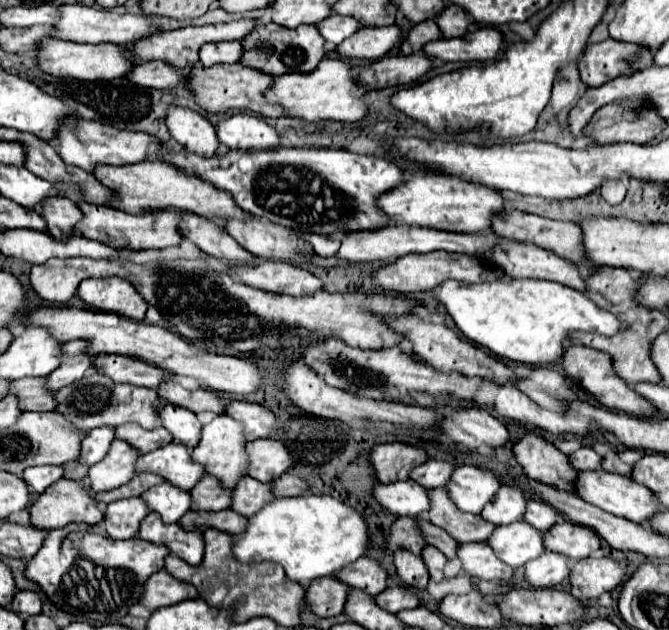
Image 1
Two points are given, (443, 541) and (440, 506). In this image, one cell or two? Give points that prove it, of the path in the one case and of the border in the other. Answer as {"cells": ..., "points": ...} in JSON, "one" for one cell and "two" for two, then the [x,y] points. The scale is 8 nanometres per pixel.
{"cells":"two","points":[[427,516],[428,519],[435,526],[439,526],[440,529],[447,531],[453,538],[455,538],[455,540],[460,545]]}

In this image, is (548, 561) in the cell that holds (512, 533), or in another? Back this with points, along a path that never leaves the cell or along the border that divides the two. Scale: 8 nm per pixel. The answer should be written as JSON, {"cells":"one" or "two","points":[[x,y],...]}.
{"cells":"two","points":[[525,567],[525,564],[527,564],[527,562],[530,562],[531,560],[538,558],[541,554],[543,554],[543,552],[546,551]]}

